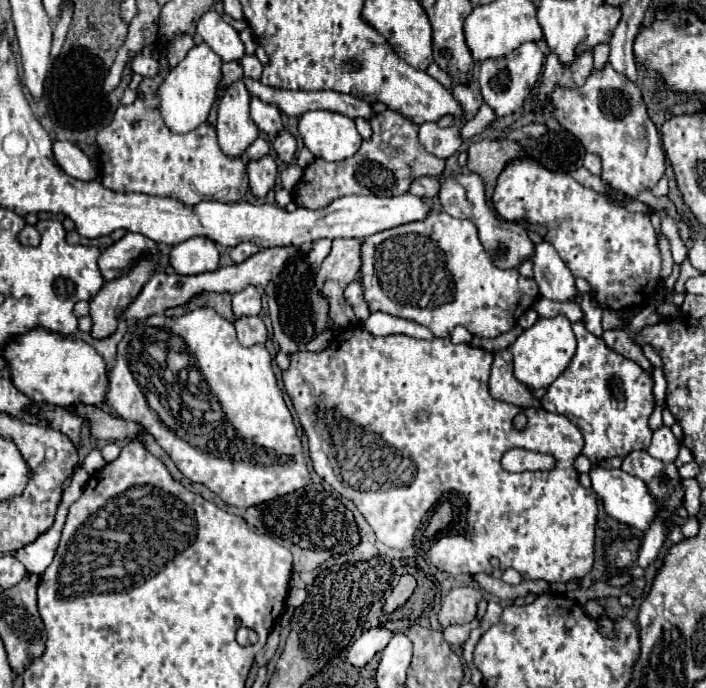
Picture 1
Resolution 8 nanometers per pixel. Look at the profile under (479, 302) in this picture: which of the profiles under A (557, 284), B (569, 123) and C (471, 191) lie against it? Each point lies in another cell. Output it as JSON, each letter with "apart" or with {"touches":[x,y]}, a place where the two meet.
{"A":{"touches":[536,285]},"B":"apart","C":{"touches":[479,240]}}

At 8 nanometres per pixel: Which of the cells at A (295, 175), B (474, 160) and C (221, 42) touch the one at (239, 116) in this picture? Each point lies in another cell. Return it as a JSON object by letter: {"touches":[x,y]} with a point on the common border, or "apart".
{"A":"apart","B":"apart","C":"apart"}

